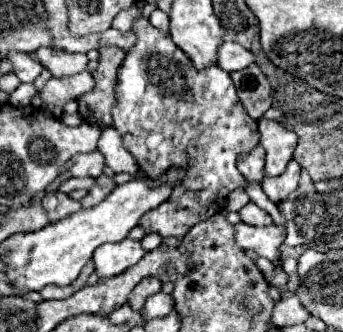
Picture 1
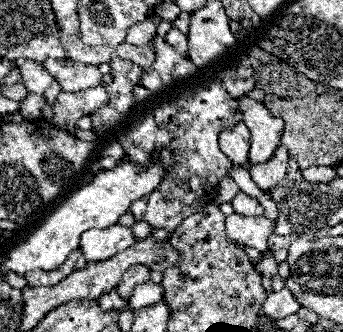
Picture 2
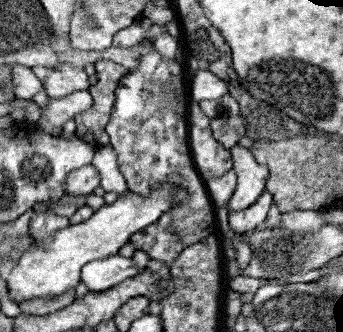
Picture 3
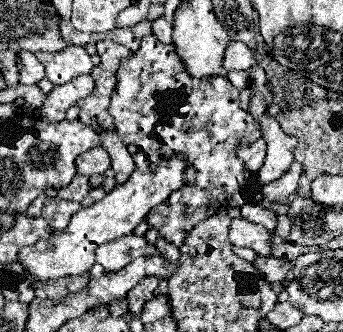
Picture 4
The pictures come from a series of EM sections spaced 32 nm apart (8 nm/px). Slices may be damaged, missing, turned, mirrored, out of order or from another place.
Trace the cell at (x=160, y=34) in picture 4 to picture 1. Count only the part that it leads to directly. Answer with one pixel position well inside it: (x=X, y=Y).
(x=159, y=19)

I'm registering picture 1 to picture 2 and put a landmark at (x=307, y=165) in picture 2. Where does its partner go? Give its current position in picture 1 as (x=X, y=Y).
(x=318, y=177)

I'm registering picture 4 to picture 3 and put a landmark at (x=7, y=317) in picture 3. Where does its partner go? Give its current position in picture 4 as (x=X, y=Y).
(x=25, y=303)

